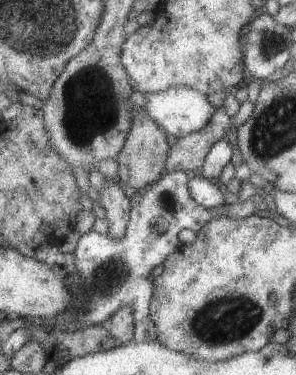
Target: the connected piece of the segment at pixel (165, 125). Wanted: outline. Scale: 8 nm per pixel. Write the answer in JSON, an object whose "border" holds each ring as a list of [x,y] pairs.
{"border":[[[170,87],[143,94],[147,115],[167,133],[180,138],[206,127],[216,110],[205,94],[190,87]]]}

